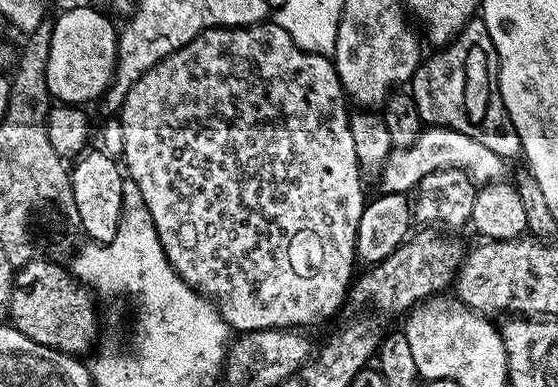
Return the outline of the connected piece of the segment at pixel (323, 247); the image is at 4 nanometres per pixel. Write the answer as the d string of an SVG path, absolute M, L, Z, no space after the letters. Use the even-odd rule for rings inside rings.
M261 23L243 27L204 29L194 40L186 43L159 63L130 91L120 108L118 120L122 127L123 168L142 195L150 219L156 228L162 251L179 277L196 292L215 305L229 330L252 333L256 329L287 329L312 325L323 317L332 316L349 296L353 280L352 263L357 262L356 232L361 206L356 205L352 192L360 181L362 170L354 151L354 135L350 135L349 102L335 64L320 53L308 53L298 48L281 25Z

